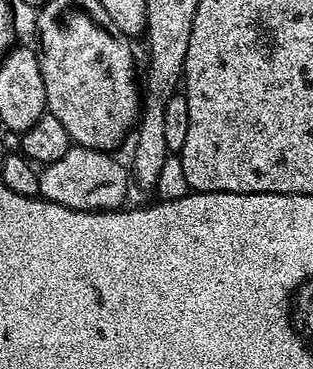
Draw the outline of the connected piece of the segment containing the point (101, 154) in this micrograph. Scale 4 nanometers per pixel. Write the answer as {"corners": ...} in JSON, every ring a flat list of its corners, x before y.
{"corners":[[71,145,60,160,45,163,38,170,38,194,48,202,55,202,73,210,116,210,123,205,126,189,132,178,113,153]]}

